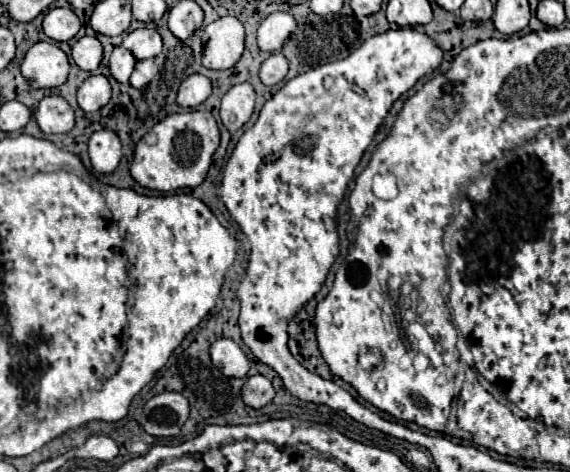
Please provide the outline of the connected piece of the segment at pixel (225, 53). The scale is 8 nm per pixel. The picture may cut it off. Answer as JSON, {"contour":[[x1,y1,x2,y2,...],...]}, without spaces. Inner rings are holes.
{"contour":[[223,16,203,30,203,66,223,70,237,64,243,54,245,30,235,16]]}

